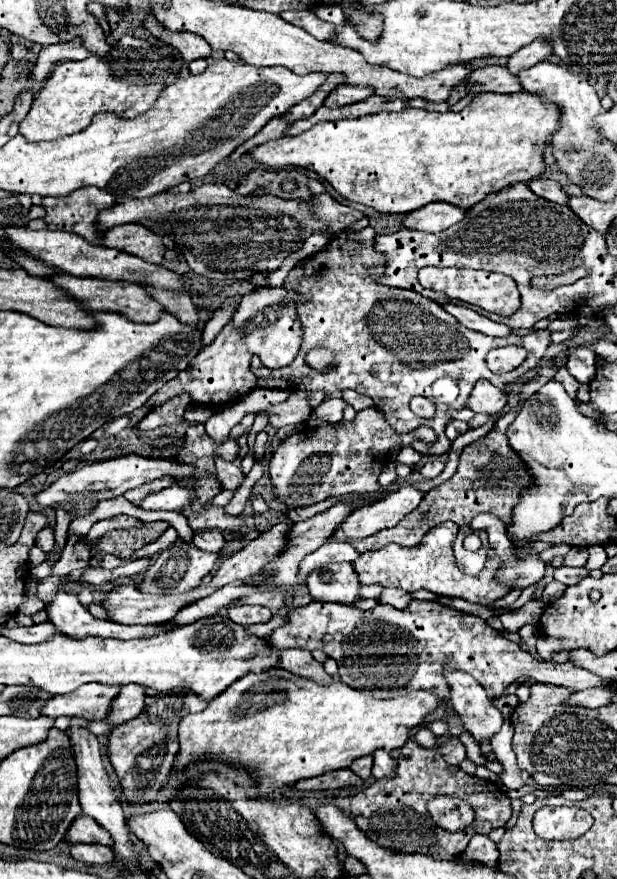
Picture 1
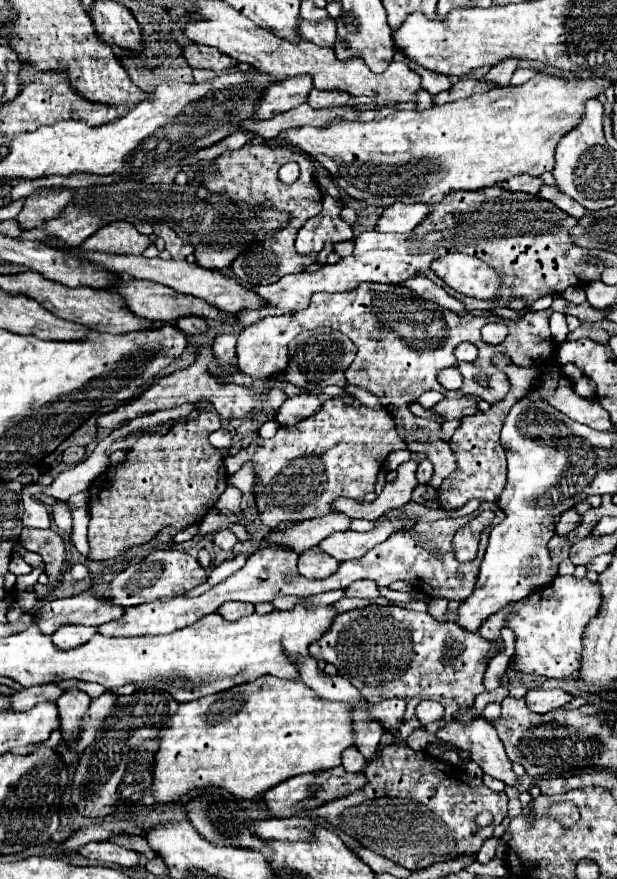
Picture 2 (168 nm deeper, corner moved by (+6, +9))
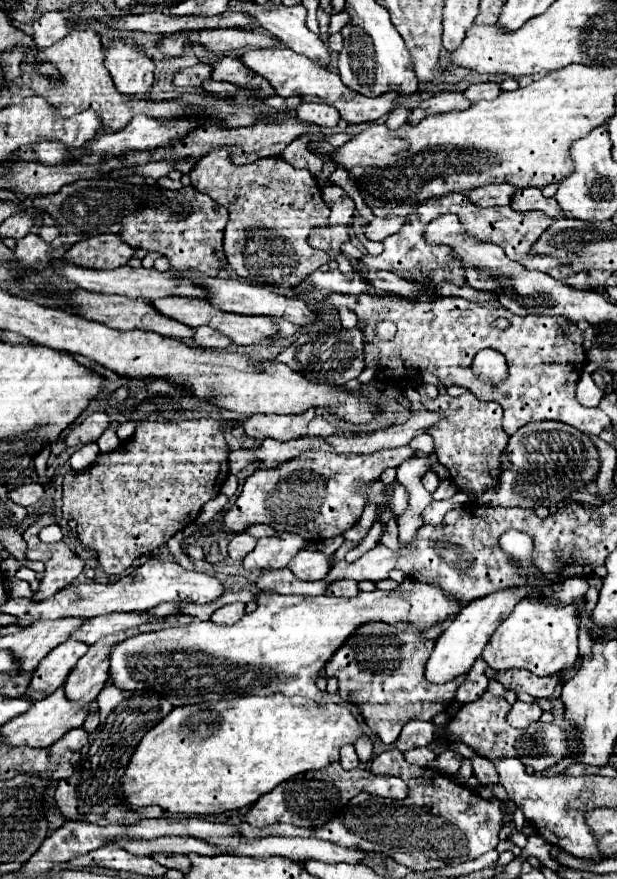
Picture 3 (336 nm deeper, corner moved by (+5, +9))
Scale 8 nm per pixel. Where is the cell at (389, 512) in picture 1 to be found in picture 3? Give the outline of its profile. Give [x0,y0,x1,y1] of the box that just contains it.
[244,533,308,571]

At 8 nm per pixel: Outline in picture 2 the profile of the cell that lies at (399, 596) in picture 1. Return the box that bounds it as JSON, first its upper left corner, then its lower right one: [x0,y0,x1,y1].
[345,581,379,599]

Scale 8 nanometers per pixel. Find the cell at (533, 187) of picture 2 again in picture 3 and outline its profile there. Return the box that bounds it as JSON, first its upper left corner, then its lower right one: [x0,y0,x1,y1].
[468,183,518,207]

